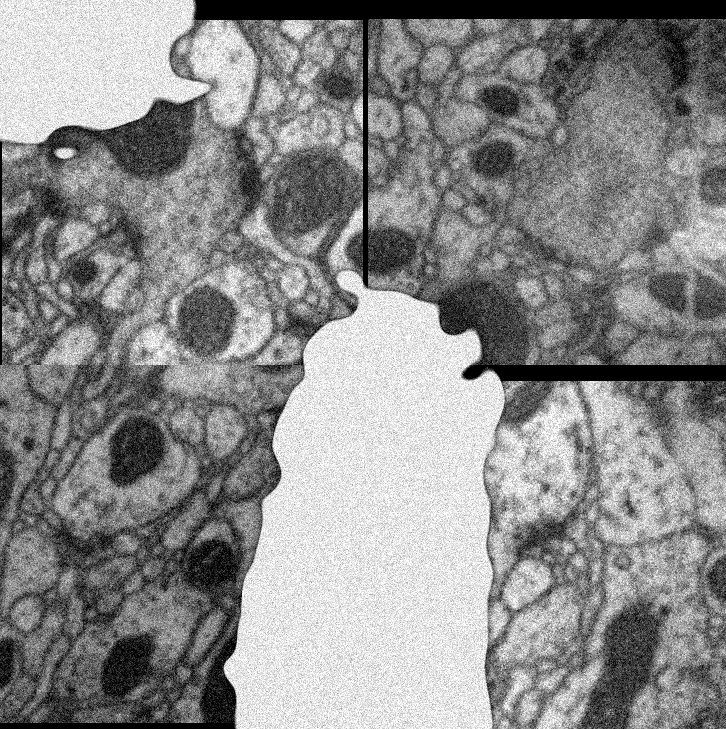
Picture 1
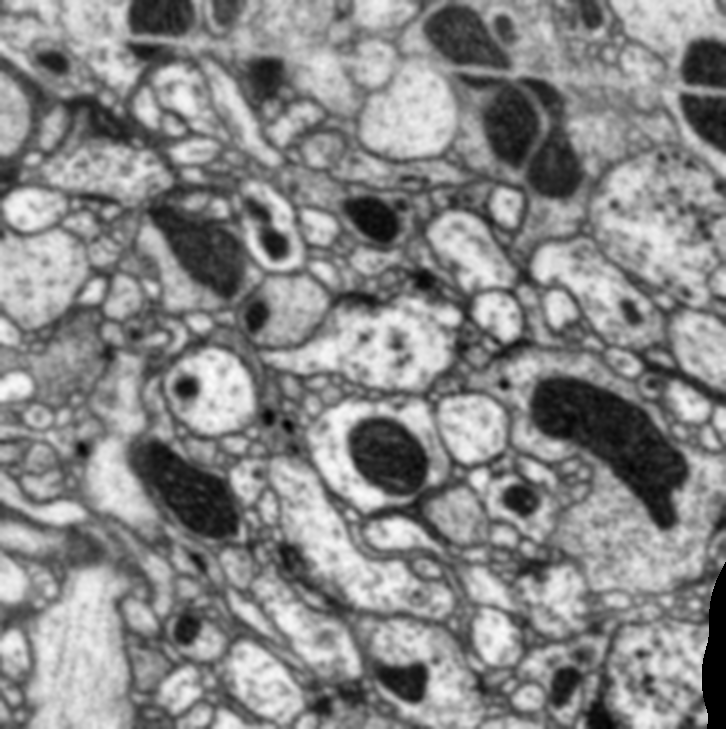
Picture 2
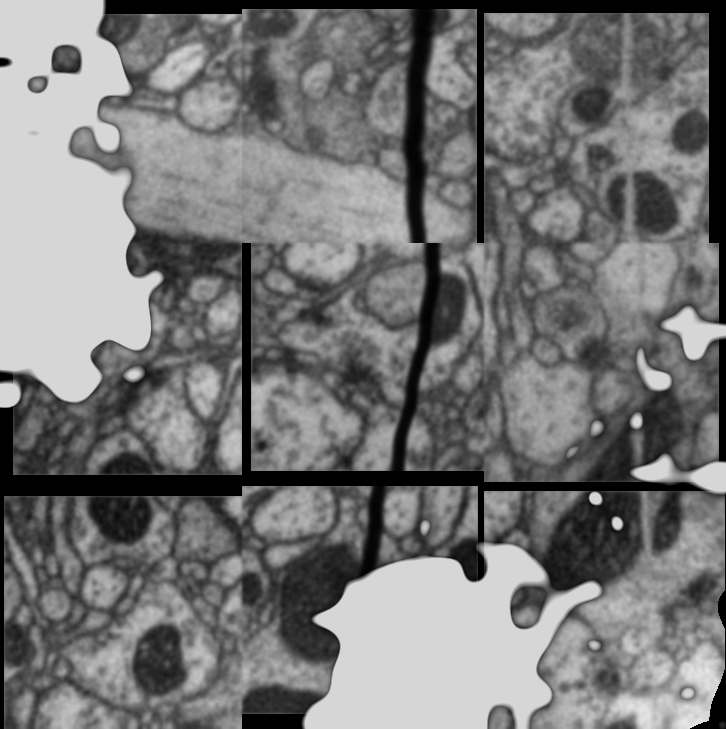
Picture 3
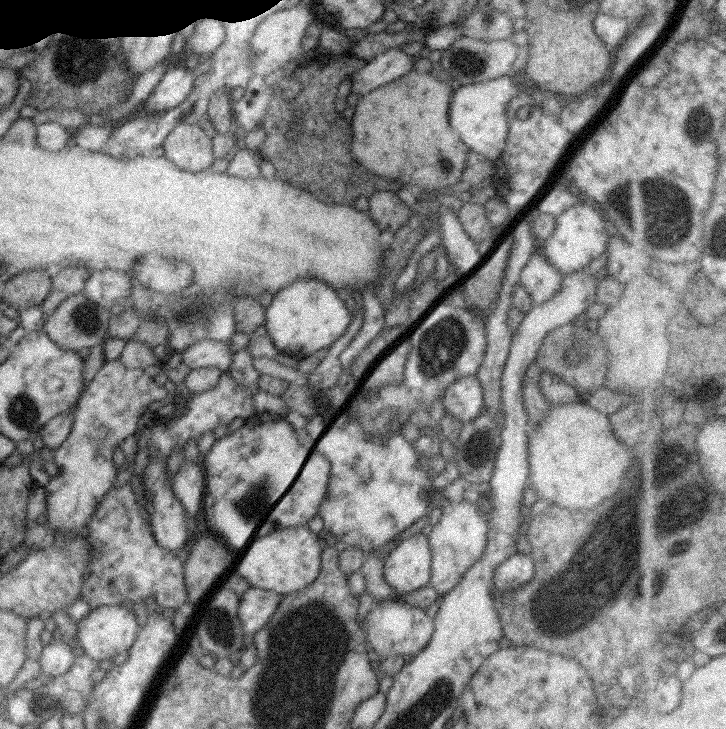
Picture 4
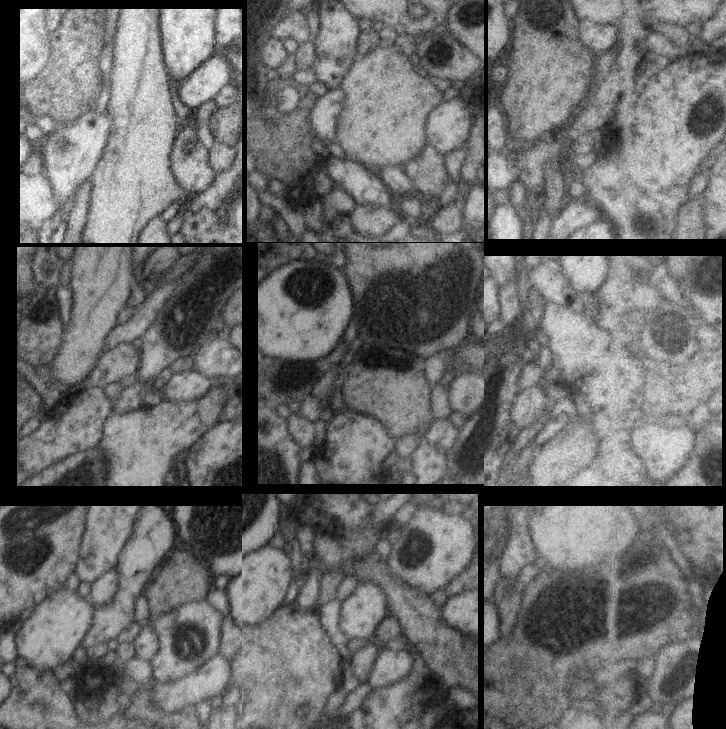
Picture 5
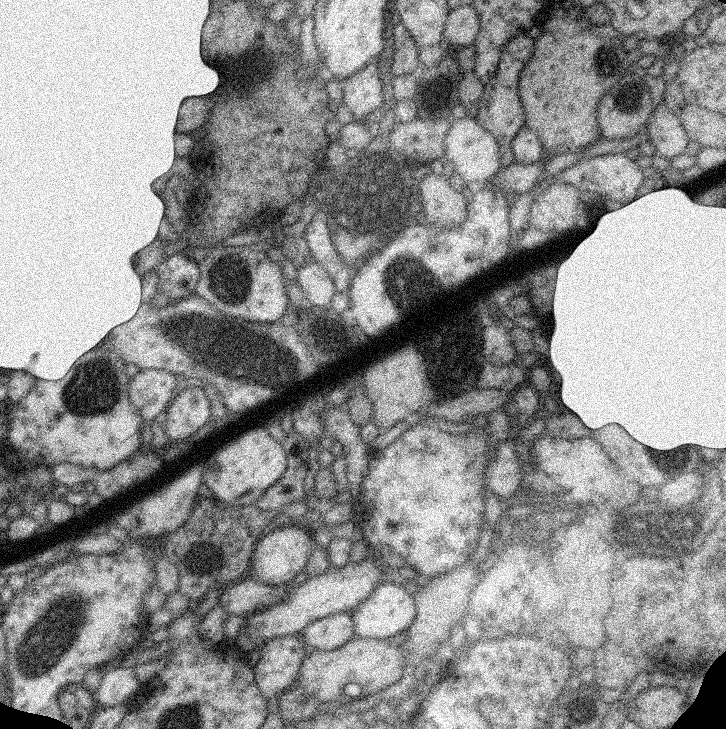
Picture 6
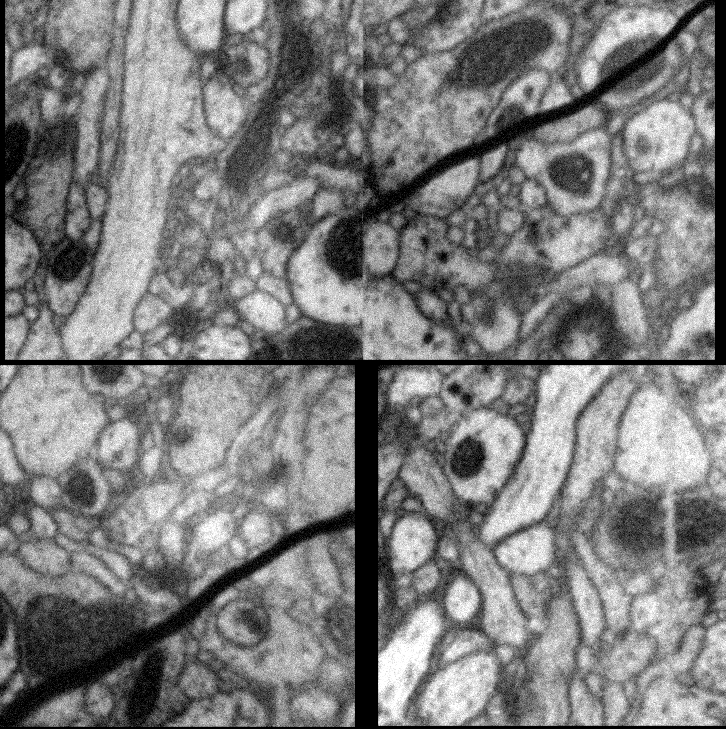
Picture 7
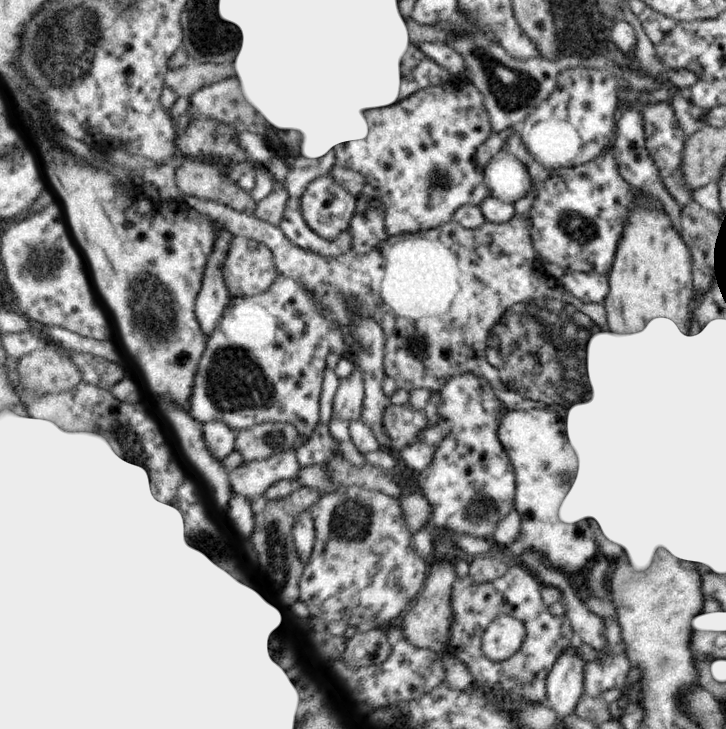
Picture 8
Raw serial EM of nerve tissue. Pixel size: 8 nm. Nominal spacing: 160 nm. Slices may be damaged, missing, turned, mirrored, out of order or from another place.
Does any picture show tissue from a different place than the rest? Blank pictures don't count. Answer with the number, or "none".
8

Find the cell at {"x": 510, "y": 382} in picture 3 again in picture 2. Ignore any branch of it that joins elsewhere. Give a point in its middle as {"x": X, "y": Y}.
{"x": 416, "y": 116}

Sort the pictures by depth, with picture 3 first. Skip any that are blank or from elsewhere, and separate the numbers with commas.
3, 4, 2, 5, 7, 6, 1

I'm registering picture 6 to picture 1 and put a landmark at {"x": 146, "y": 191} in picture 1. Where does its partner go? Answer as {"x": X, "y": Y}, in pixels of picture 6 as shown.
{"x": 220, "y": 127}

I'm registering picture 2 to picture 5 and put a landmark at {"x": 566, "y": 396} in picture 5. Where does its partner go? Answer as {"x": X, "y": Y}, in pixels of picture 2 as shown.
{"x": 301, "y": 103}

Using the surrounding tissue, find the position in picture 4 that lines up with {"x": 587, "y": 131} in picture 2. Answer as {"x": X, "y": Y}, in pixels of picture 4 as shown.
{"x": 597, "y": 643}

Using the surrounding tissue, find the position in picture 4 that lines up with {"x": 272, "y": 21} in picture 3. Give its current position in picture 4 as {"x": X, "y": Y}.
{"x": 256, "y": 58}

